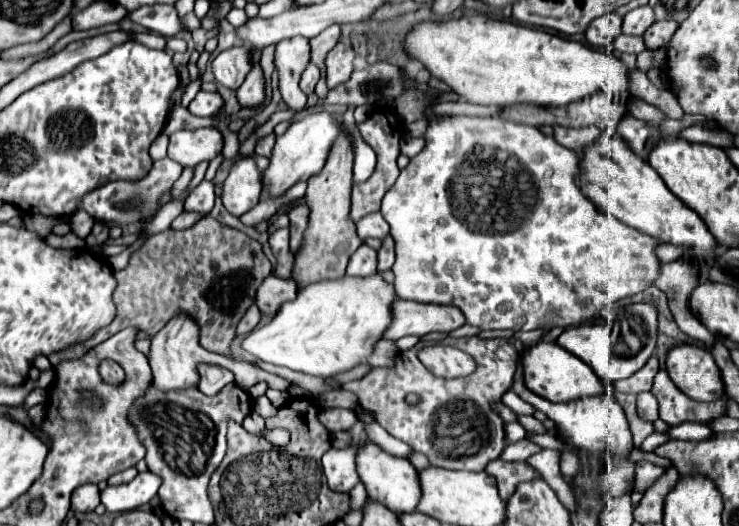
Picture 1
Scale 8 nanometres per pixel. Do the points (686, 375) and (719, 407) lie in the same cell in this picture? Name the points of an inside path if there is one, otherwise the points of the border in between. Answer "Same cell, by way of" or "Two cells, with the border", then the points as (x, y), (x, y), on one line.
Two cells, with the border (666, 369), (674, 384), (686, 396), (689, 396), (696, 402), (714, 403), (722, 401), (726, 397)

